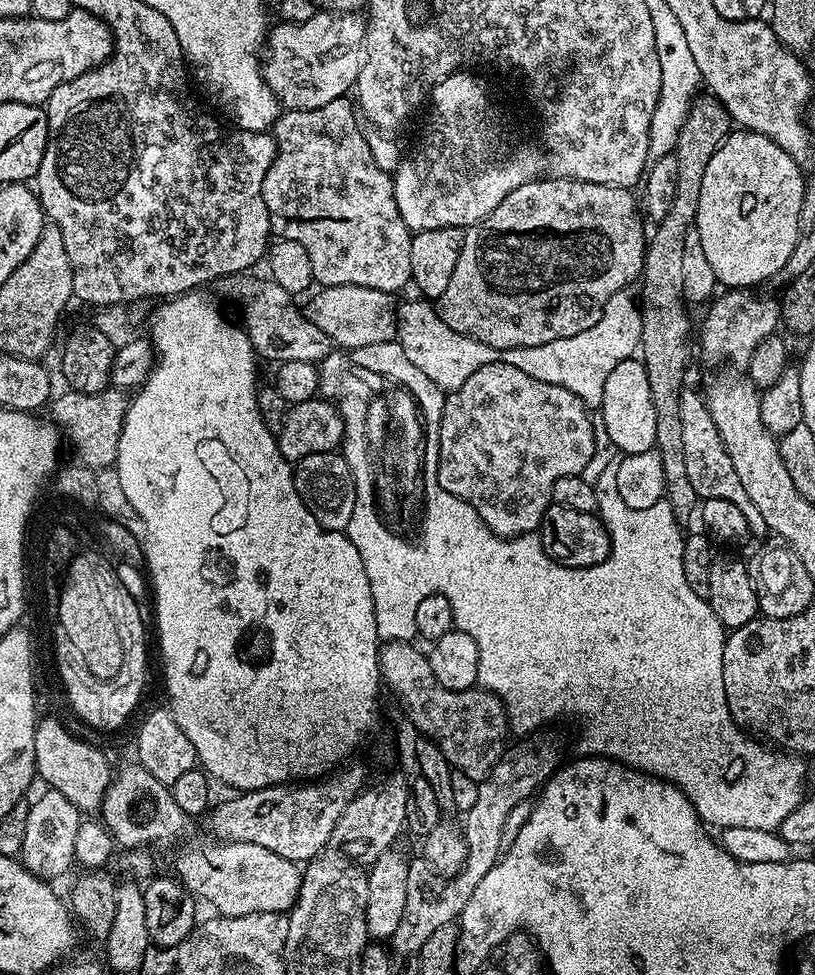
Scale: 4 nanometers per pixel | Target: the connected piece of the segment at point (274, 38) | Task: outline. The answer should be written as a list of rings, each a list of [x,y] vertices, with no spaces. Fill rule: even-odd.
[[[318,14],[301,24],[277,23],[267,33],[266,79],[285,109],[314,110],[355,89],[366,51],[366,20],[356,15]]]

